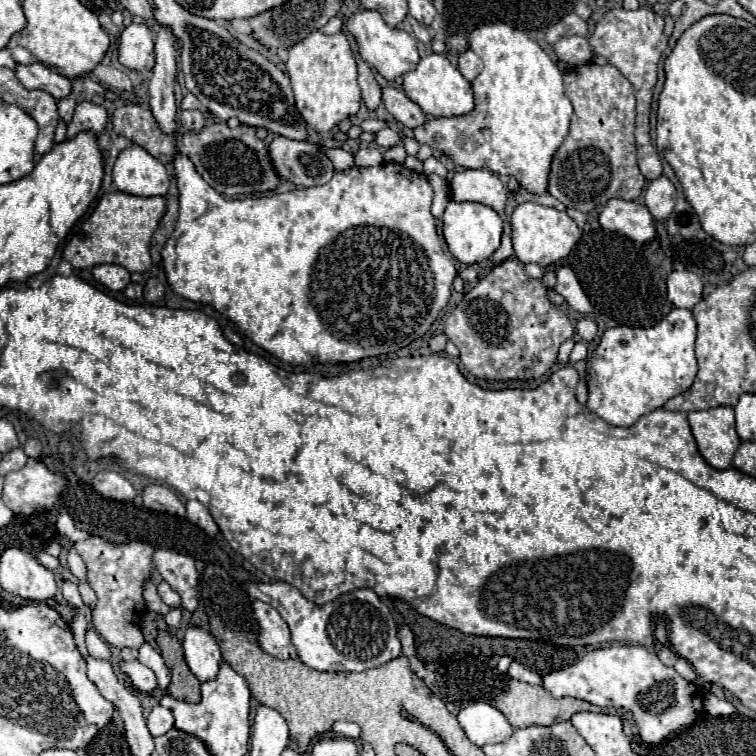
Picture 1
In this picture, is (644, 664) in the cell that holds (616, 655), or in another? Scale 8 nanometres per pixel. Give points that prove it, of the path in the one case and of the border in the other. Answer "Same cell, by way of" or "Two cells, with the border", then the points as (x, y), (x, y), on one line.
Same cell, by way of (630, 659)

